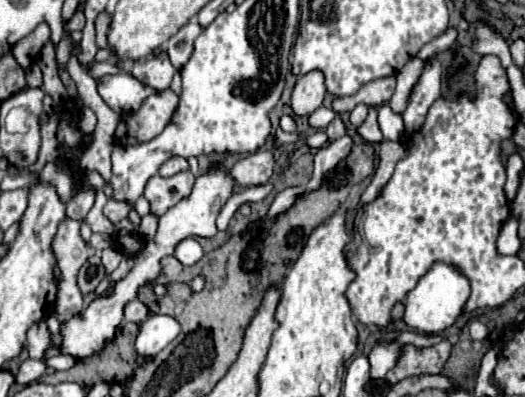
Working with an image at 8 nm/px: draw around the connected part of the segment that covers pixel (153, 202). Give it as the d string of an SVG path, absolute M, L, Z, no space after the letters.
M180 171L168 179L154 175L146 183L144 197L150 203L150 213L156 217L162 217L170 207L174 207L178 201L188 197L194 187L194 175L190 171Z

